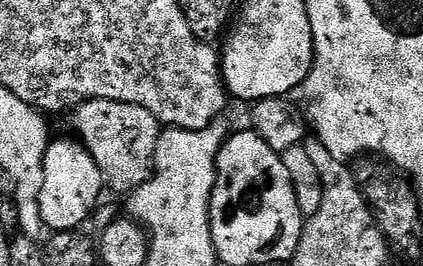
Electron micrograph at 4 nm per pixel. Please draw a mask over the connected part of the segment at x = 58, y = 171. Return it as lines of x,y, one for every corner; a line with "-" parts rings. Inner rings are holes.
53,139
44,155
44,181
40,195
40,213
44,219
45,229
51,230
53,233
71,232
84,226
80,224
86,223
87,220
89,223
90,217
101,203
100,191
105,191
106,188
104,176
98,170
98,162
94,162
94,158
83,144
75,139
72,140

